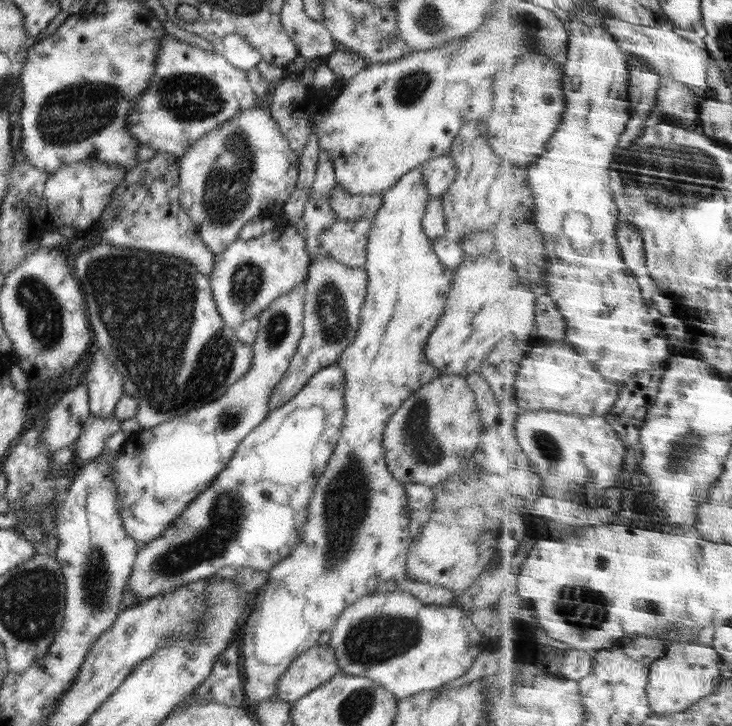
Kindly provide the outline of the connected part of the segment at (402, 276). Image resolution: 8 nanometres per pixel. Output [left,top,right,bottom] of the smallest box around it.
[239,165,456,708]

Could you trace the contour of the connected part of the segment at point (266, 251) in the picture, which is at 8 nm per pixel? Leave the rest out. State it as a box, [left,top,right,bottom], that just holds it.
[209,226,312,330]

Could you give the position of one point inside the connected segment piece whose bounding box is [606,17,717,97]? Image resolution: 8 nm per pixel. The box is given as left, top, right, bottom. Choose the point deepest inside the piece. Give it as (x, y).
(671, 55)

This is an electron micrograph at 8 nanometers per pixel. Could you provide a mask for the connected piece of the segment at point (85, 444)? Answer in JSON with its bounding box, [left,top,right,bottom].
[73,415,121,462]

